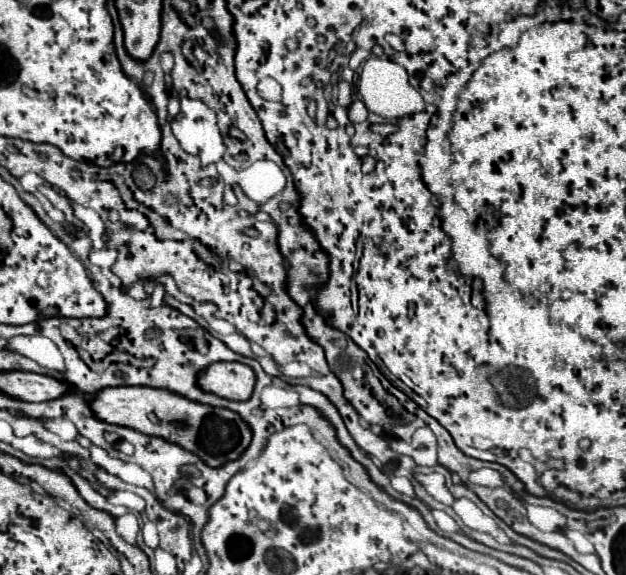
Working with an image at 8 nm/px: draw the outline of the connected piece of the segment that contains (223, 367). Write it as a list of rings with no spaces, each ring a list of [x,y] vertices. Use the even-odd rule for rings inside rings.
[[[217,362],[199,374],[201,388],[227,400],[249,400],[255,382],[255,372],[241,362]]]

